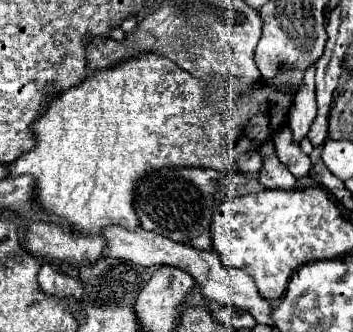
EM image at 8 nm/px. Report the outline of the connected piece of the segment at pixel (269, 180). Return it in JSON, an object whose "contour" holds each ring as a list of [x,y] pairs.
{"contour":[[[267,140],[267,144],[263,144],[263,148],[259,148],[263,166],[259,170],[259,184],[263,184],[265,188],[295,188],[297,180],[295,176],[279,162],[277,154],[275,154],[275,146],[271,140]]]}

